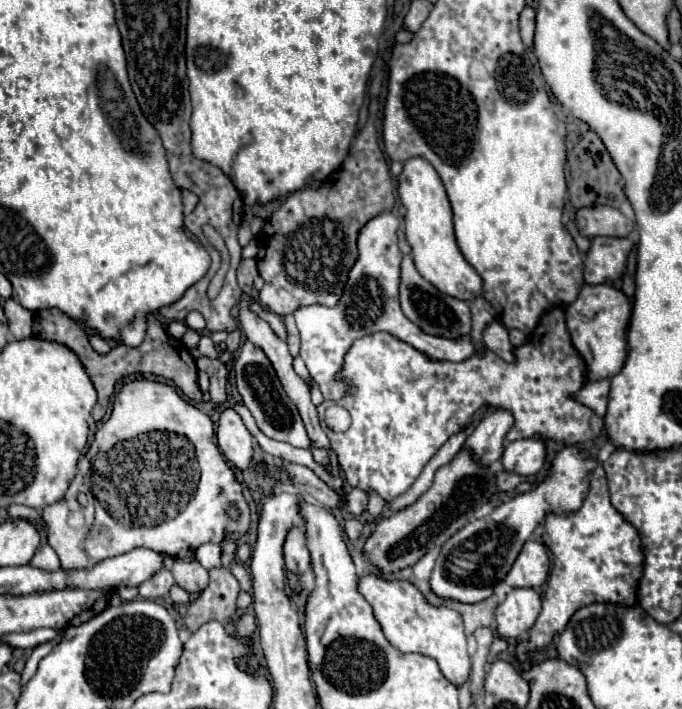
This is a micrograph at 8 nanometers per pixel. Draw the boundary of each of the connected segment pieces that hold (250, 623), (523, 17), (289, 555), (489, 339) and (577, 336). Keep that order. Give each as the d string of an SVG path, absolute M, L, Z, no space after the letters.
M240 615L240 619L236 621L236 637L238 639L246 639L246 637L250 637L250 633L254 629L256 629L254 615Z
M530 5L524 7L524 11L520 13L520 35L522 35L522 41L532 47L532 39L534 39L534 9Z
M292 527L292 531L286 537L284 559L286 559L286 569L292 571L294 575L302 575L310 569L310 555L306 549L306 537L304 537L304 531L300 531L298 527Z
M492 321L492 323L486 325L484 335L482 335L482 341L484 341L484 345L490 351L494 351L496 355L500 355L504 361L508 361L508 363L514 361L512 343L508 341L508 331L498 321Z
M610 283L584 285L578 299L566 309L566 325L574 347L588 363L588 379L602 379L616 375L626 359L626 327L630 319L630 299Z

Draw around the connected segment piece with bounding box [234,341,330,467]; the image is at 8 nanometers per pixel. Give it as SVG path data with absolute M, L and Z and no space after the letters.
M246 341L240 347L240 353L238 353L236 361L234 361L234 373L236 373L236 389L242 395L242 401L250 409L250 413L256 419L258 427L262 429L262 433L266 433L268 437L272 437L276 441L286 441L286 443L290 443L294 447L306 447L306 449L312 451L312 455L314 455L314 459L318 463L322 463L324 467L330 465L326 453L312 447L296 407L288 399L288 395L282 391L282 385L280 385L280 381L278 381L278 377L276 377L276 373L272 369L272 363L268 361L268 357L264 355L264 351L260 347L256 347L250 341Z

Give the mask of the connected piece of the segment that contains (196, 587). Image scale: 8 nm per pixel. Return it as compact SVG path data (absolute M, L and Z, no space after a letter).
M178 559L170 571L176 579L176 585L188 593L200 593L208 587L208 571L198 561Z

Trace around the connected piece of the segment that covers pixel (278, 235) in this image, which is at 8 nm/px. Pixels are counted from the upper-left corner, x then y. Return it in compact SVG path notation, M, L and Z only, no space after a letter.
M370 115L368 123L362 127L360 135L358 135L356 141L352 143L352 147L350 147L350 151L348 151L348 157L344 159L344 163L340 165L340 169L336 169L336 171L324 181L322 189L318 189L318 191L314 191L314 189L302 189L302 191L296 191L296 193L288 195L288 199L280 205L280 209L274 211L274 213L268 217L264 229L262 229L260 237L258 237L258 249L260 249L260 251L258 251L256 261L258 261L258 271L260 271L260 275L262 275L264 283L266 283L264 289L260 291L260 303L266 305L270 311L274 311L274 313L278 313L278 315L288 315L288 313L292 313L292 311L294 311L296 307L300 307L300 305L314 305L314 303L326 305L326 307L336 305L338 299L340 299L340 295L342 295L344 283L346 283L346 279L348 279L348 267L352 267L352 263L356 261L356 231L360 231L360 227L362 227L368 219L372 219L372 215L378 215L380 211L390 211L390 209L394 207L392 179L390 179L388 165L386 165L384 155L382 155L380 145L378 145L378 131L376 131L376 123L374 123L374 121L376 121L376 115Z

